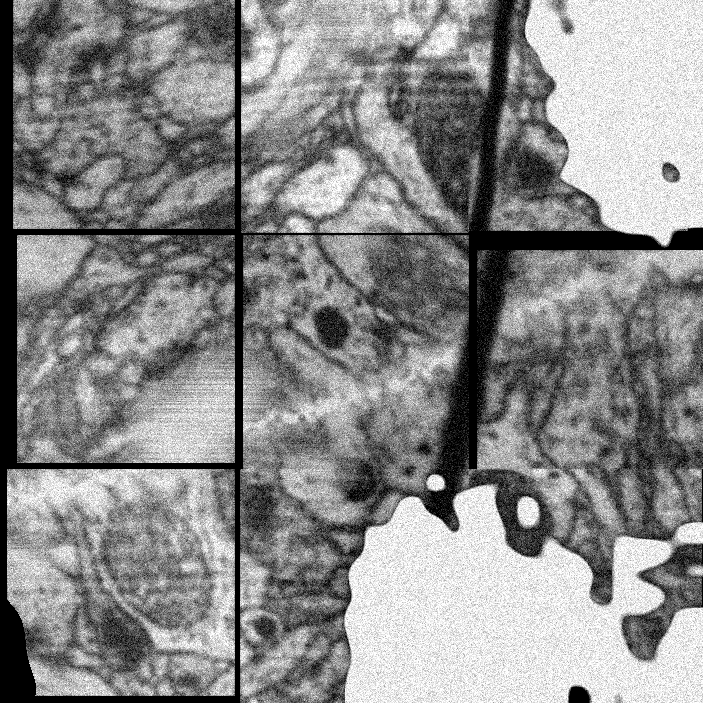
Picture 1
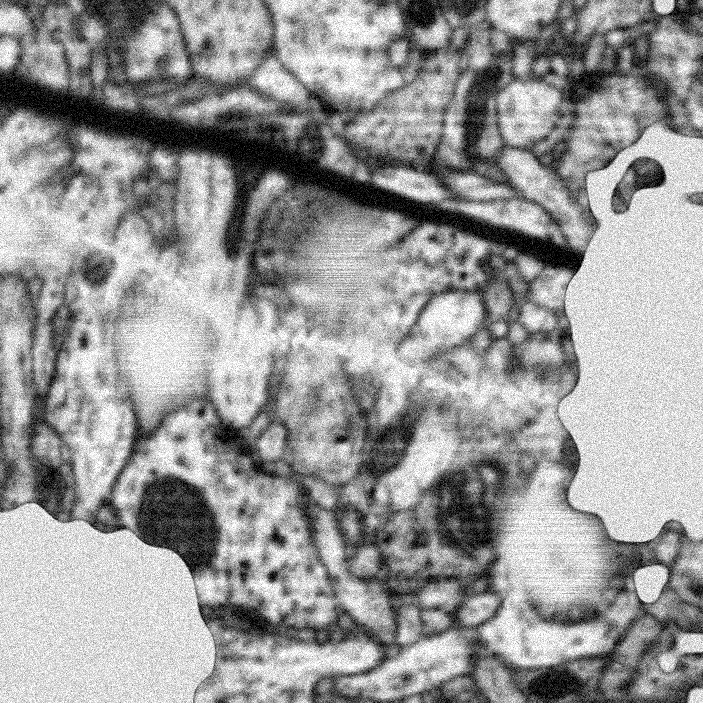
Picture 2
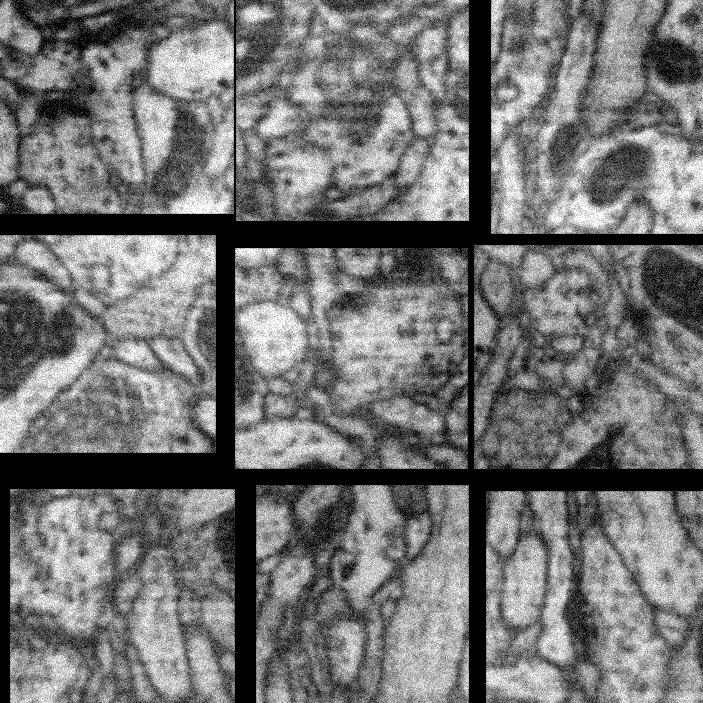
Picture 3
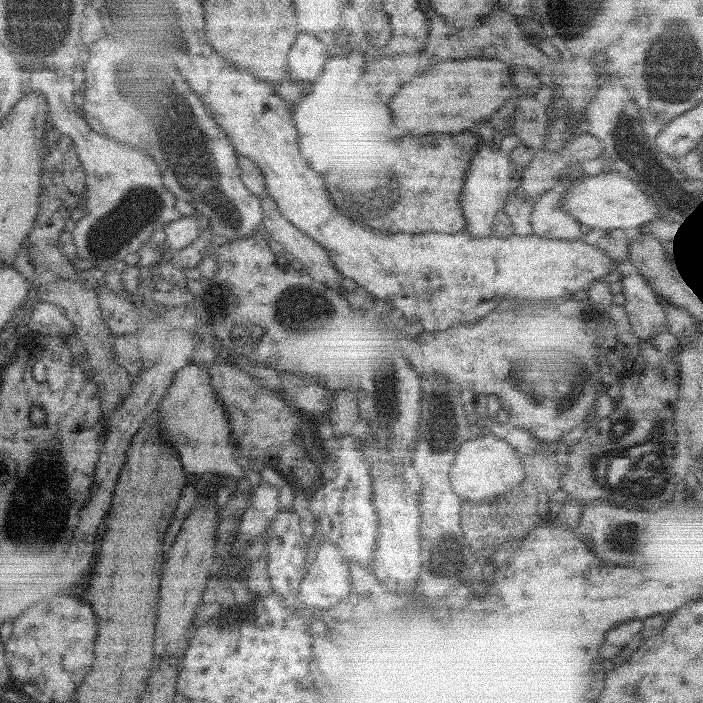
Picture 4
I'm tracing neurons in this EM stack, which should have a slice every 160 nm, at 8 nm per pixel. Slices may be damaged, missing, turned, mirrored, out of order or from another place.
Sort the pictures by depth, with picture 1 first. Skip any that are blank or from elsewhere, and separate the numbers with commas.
1, 2, 3, 4

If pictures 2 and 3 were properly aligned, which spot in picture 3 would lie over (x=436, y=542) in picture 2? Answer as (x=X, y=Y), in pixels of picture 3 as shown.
(x=215, y=570)

